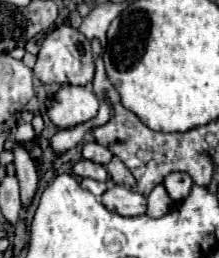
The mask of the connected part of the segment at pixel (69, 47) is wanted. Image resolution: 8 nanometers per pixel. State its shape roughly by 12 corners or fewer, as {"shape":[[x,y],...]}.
{"shape":[[55,27],[39,47],[41,83],[87,85],[91,43],[75,27]]}

